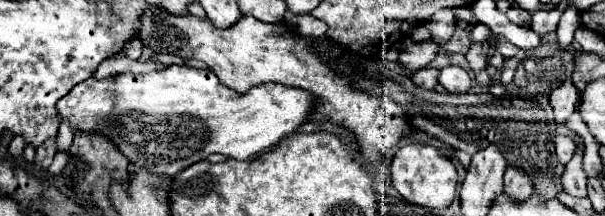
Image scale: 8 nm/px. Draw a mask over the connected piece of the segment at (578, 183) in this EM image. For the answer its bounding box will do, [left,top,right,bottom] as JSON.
[561,149,587,197]

